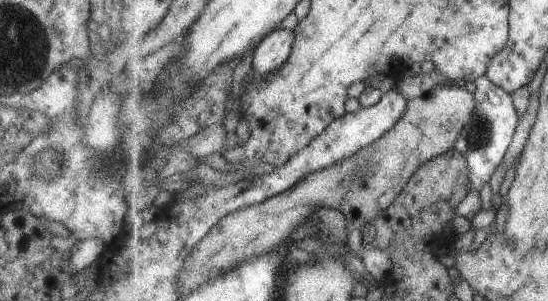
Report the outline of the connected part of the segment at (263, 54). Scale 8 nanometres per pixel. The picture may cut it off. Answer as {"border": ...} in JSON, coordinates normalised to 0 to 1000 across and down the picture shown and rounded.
{"border":[[[504,93],[493,106],[460,176],[460,223],[465,246],[482,256],[507,236],[535,176],[538,146],[536,100]]]}

